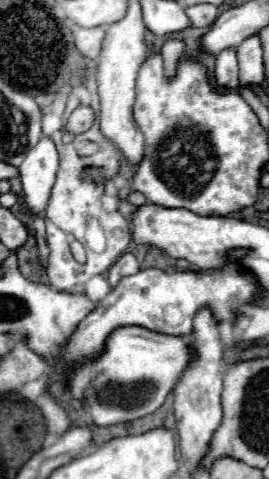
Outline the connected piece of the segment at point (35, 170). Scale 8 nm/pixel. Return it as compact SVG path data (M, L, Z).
M42 137L34 149L28 151L24 163L18 167L22 183L22 205L30 215L46 209L50 189L58 171L58 151L48 137Z

